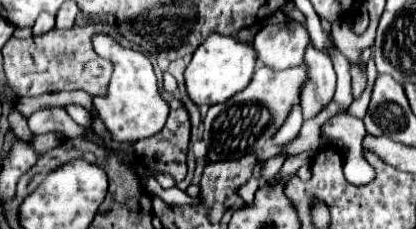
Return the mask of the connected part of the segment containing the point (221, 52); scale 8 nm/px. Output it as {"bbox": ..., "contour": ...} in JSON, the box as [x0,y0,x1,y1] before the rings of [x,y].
{"bbox":[184,34,256,104],"contour":[[[210,34],[204,44],[198,46],[194,52],[184,78],[186,78],[186,90],[190,98],[196,104],[220,104],[232,98],[236,92],[244,90],[248,82],[252,80],[256,68],[256,50],[252,42],[242,42],[234,36],[222,36],[222,34]]]}

